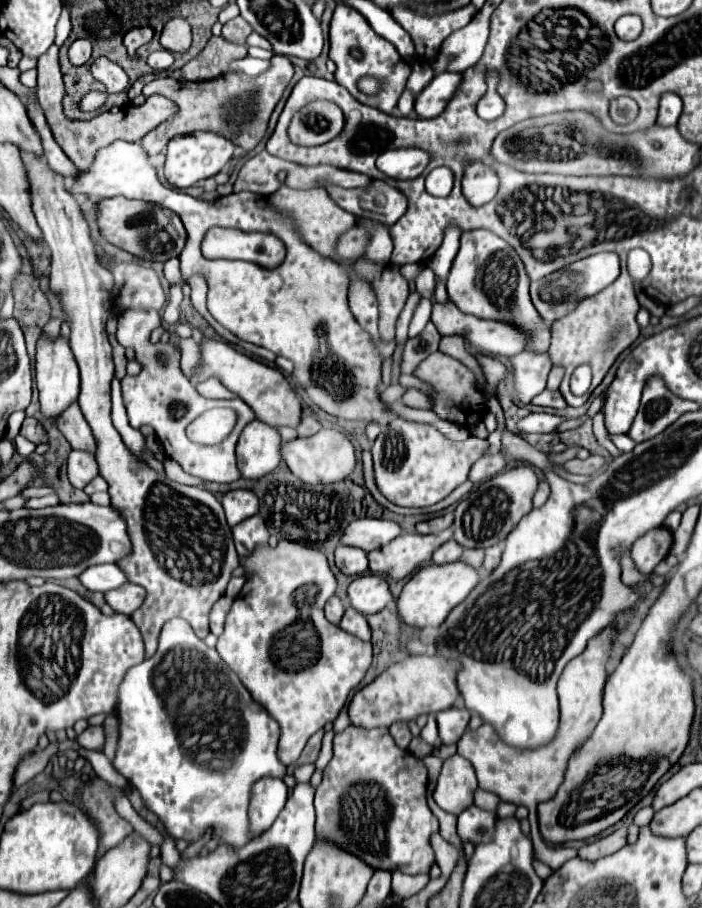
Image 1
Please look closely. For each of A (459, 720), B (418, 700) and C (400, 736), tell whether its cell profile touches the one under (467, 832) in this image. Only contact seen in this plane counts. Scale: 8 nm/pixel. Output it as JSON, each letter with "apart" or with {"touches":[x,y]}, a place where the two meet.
{"A":"apart","B":"apart","C":"apart"}

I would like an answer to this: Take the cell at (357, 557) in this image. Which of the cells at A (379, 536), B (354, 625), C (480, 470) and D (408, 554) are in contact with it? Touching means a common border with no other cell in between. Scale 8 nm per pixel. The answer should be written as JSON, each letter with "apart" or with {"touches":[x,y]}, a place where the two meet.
{"A":{"touches":[354,547]},"B":"apart","C":"apart","D":{"touches":[367,562]}}

